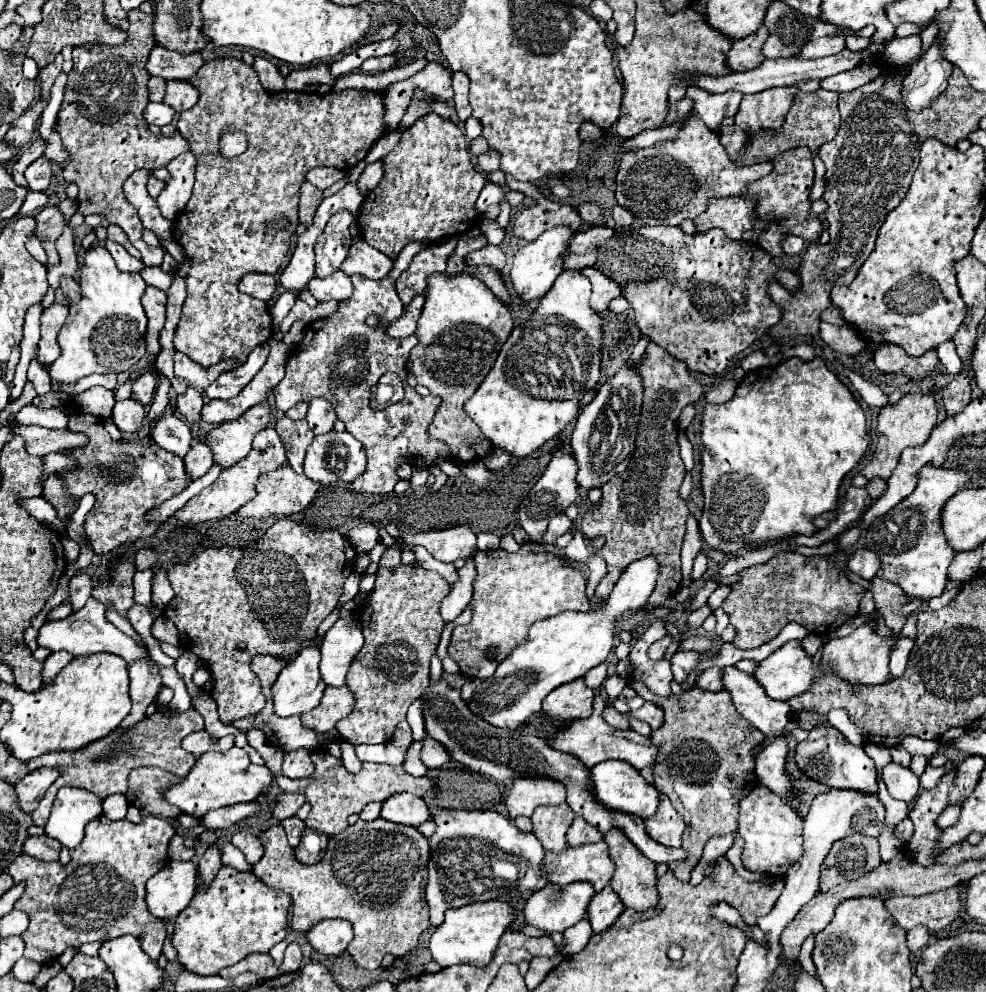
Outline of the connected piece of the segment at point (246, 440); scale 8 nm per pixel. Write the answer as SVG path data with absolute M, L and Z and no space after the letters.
M268 398L262 404L252 406L238 420L228 420L210 430L206 436L206 444L214 448L214 462L222 468L228 468L246 458L246 454L252 450L254 436L268 426L272 410L274 404Z

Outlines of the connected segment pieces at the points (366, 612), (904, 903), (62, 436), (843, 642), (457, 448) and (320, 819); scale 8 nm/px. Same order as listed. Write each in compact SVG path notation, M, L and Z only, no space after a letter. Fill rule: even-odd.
M396 546L386 548L378 564L374 590L368 594L368 604L354 610L354 616L360 620L366 640L362 650L354 656L346 674L346 686L354 694L356 706L350 716L336 724L338 734L350 744L384 744L392 740L398 722L406 718L408 706L418 700L430 686L430 658L436 654L440 634L446 626L440 616L440 604L450 594L450 584L438 572L422 570L418 564L404 564L400 554L402 550Z
M958 884L934 894L888 898L886 910L892 914L896 924L908 932L914 926L926 926L930 934L936 934L950 926L962 912L962 892L966 884Z
M16 426L16 434L26 440L26 450L34 456L46 456L50 452L74 452L76 448L84 448L88 444L88 436L82 432L50 430L40 426Z
M864 624L856 628L850 636L838 638L838 640L828 640L822 648L822 664L832 666L834 674L840 676L842 680L850 684L882 684L888 682L890 670L888 670L888 658L892 654L892 648L896 644L896 636L880 636L876 632L876 624Z
M466 272L462 276L430 276L426 304L416 330L418 346L412 350L410 360L414 362L412 374L416 376L418 384L424 384L432 394L442 398L428 434L430 438L448 444L454 462L476 462L480 454L492 448L490 440L486 440L486 436L482 436L478 430L478 424L474 424L474 420L464 412L464 402L478 390L492 370L492 364L512 328L514 318L508 306L498 300L482 280ZM476 446L484 446L484 452L472 450Z
M250 730L248 732L248 744L254 746L258 750L258 754L268 762L268 768L274 772L278 786L285 792L298 792L306 796L306 800L312 804L312 810L308 814L308 818L304 820L308 828L316 830L316 832L324 832L328 836L334 836L338 832L342 832L348 826L348 816L354 812L362 812L362 808L368 802L384 802L388 796L398 794L398 792L412 792L416 796L424 796L430 788L432 788L432 780L426 776L414 778L412 774L404 772L402 766L388 766L388 764L364 764L362 770L358 774L350 774L344 764L334 758L332 754L328 754L326 750L314 750L312 752L312 762L316 766L316 772L310 778L290 779L282 776L280 772L280 764L282 764L282 756L284 752L280 748L274 748L262 732L258 730Z

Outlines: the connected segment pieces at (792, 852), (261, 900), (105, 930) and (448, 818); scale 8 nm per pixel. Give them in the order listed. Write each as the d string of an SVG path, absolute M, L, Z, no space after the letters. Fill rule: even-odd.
M756 786L740 804L738 832L744 838L742 864L750 872L758 874L784 874L794 862L800 860L804 852L804 836L802 836L802 818L786 806L774 792L766 786Z
M222 866L206 888L198 886L188 908L176 918L172 946L188 972L214 976L220 968L234 966L252 952L268 952L274 944L282 942L286 938L290 904L292 898L286 892L268 888L252 872Z
M146 814L140 824L132 824L128 820L108 820L106 816L98 816L86 826L86 836L76 850L70 850L70 862L62 866L60 860L40 862L26 854L20 854L14 864L10 864L8 874L18 882L26 882L26 890L20 900L14 904L16 910L22 910L30 916L30 926L20 936L26 944L24 958L34 960L38 964L48 964L58 960L66 948L80 948L86 942L102 940L102 938L118 938L120 934L142 936L142 950L158 960L162 954L162 944L166 940L166 928L162 920L154 920L150 916L144 896L146 896L146 880L160 872L168 864L168 842L174 836L174 828L168 820L160 816Z
M438 810L434 816L436 832L430 836L430 864L428 864L428 906L432 926L444 922L444 912L472 902L492 900L504 892L534 892L548 884L542 874L544 848L532 832L522 832L512 820L494 810ZM464 840L464 844L448 844Z

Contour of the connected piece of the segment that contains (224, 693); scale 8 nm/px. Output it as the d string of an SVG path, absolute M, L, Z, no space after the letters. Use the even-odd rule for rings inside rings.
M278 518L252 544L206 548L198 552L190 562L174 564L168 570L168 580L176 598L172 598L172 602L166 606L164 616L178 628L180 646L206 662L214 678L210 696L216 700L218 714L224 724L232 724L234 720L246 716L256 716L266 706L266 698L260 694L258 676L250 668L252 658L256 654L274 654L286 660L294 660L302 650L302 642L314 640L318 624L336 608L338 598L342 596L342 586L354 572L354 560L356 550L340 532L312 532L298 522ZM240 642L246 644L244 650L238 648Z

